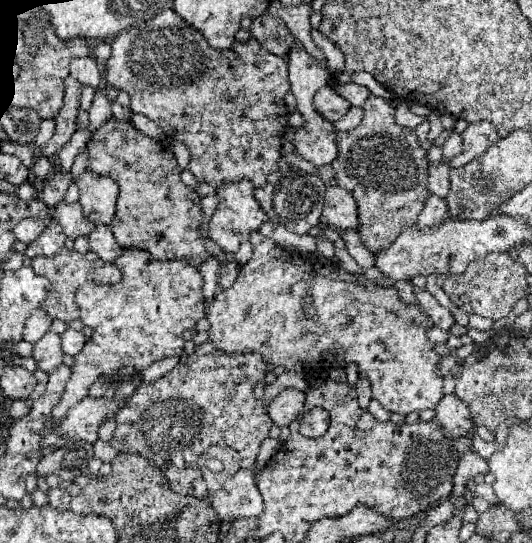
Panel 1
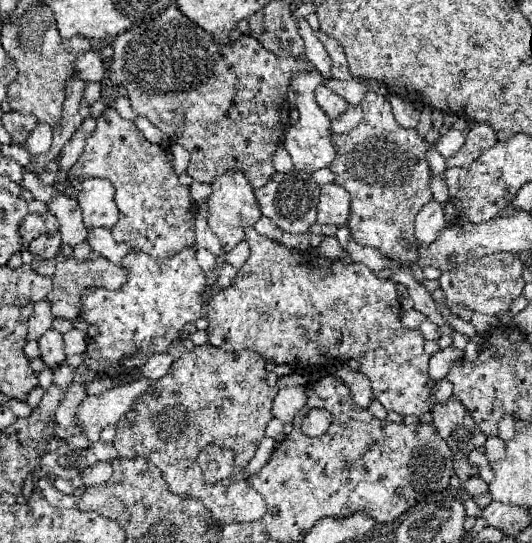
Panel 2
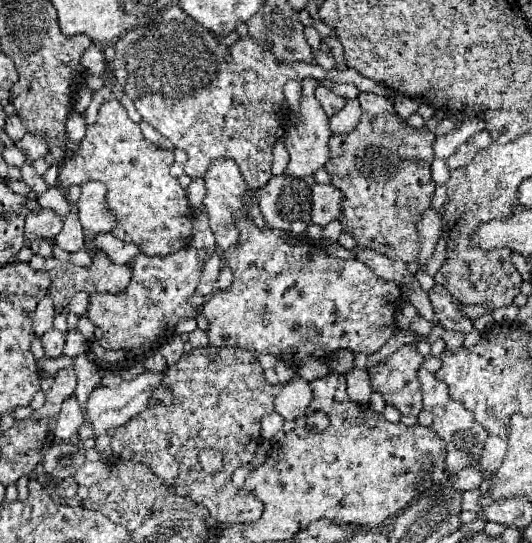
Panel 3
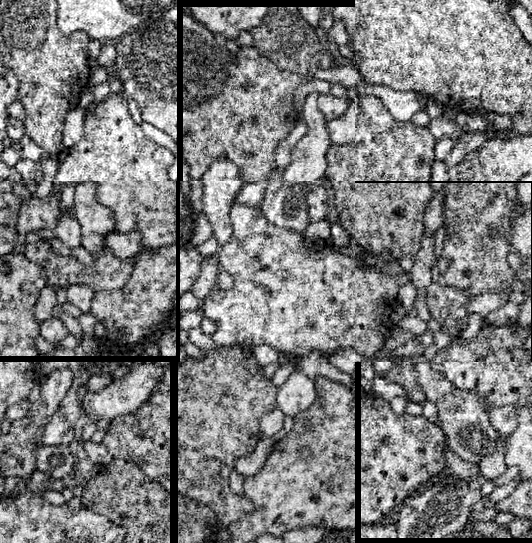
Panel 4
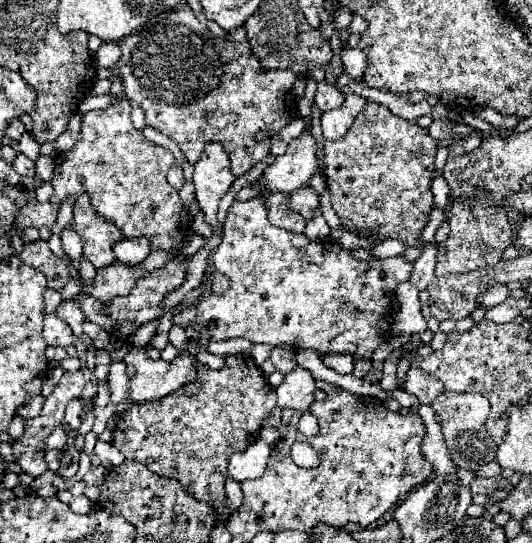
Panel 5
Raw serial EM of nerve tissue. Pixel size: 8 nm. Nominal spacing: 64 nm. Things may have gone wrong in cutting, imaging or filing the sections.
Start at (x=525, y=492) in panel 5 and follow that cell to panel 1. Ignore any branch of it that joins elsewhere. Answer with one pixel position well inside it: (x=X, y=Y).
(x=498, y=522)

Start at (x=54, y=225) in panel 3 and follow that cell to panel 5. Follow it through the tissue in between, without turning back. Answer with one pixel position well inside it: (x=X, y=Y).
(x=127, y=176)

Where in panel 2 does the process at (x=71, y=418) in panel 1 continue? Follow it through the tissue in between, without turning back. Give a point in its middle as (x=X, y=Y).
(x=96, y=411)

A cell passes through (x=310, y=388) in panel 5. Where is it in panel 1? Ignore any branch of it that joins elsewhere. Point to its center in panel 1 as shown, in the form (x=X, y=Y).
(x=286, y=407)

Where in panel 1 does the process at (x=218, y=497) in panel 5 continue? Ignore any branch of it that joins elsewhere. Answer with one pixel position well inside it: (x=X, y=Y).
(x=208, y=401)

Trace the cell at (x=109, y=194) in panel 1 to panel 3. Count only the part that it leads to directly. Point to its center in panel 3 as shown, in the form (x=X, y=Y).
(x=95, y=218)

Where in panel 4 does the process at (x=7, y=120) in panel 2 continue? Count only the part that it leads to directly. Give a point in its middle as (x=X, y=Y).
(x=16, y=128)

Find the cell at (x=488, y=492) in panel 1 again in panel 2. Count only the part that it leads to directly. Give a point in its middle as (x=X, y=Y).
(x=475, y=486)

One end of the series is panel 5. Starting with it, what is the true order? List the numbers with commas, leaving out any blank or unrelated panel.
5, 4, 3, 2, 1

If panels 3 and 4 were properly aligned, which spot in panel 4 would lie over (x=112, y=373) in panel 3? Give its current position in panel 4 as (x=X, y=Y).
(x=104, y=373)

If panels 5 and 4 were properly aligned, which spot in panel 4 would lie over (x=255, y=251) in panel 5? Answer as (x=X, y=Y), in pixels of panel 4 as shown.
(x=257, y=250)

